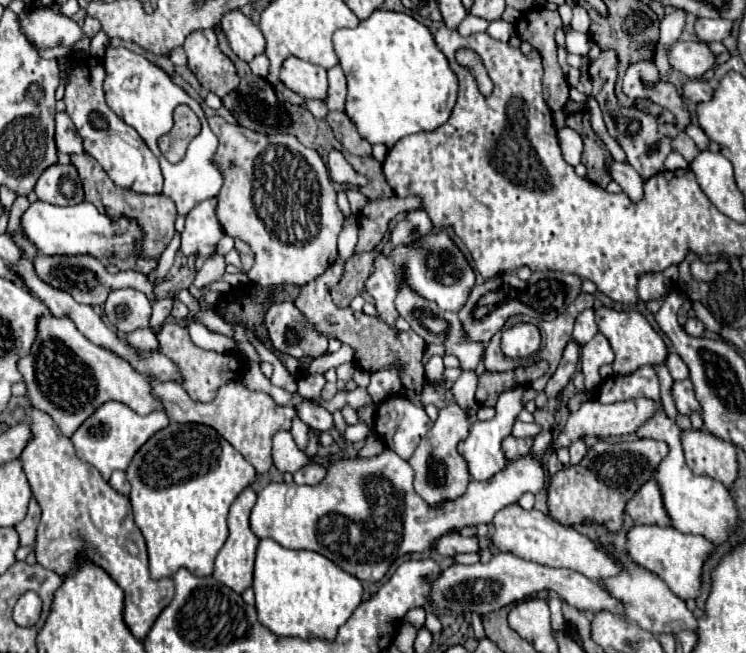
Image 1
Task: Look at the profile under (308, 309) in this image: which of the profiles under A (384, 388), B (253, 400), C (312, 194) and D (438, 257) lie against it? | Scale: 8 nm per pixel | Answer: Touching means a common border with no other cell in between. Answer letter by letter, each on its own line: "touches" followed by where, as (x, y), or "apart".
A: touches (389, 366)
B: apart
C: touches (319, 275)
D: touches (383, 321)

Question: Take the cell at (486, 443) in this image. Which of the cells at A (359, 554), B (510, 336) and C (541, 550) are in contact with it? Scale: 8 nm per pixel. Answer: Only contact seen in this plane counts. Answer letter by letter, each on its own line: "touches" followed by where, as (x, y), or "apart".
A: touches (492, 476)
B: apart
C: apart

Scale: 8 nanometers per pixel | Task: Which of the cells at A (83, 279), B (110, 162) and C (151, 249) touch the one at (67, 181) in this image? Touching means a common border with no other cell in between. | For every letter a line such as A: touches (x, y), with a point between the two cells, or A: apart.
A: apart
B: apart
C: touches (80, 179)

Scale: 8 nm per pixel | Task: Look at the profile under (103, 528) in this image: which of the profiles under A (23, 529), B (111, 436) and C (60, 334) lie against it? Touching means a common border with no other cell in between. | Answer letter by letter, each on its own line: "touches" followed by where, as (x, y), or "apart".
A: touches (39, 519)
B: touches (87, 462)
C: touches (53, 420)

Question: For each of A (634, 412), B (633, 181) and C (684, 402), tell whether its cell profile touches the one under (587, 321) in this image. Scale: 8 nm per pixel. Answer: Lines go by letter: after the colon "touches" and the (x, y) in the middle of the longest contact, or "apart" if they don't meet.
A: apart
B: apart
C: apart

